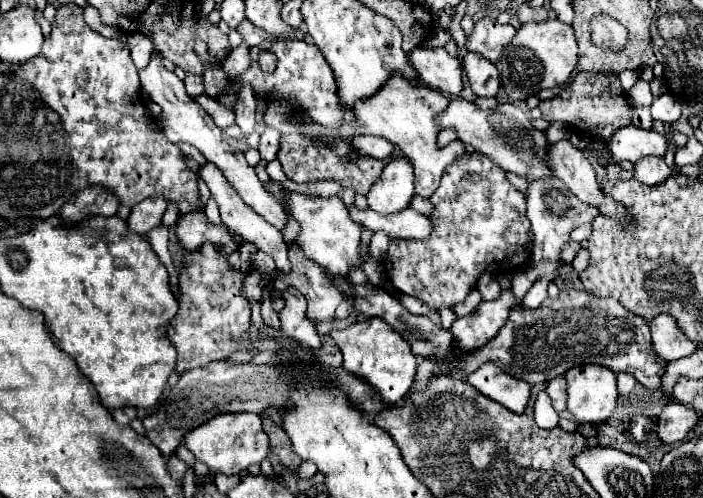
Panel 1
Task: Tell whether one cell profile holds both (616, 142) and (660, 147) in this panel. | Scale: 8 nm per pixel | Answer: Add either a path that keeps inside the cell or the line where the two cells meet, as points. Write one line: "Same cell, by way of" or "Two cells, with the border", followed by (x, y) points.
Same cell, by way of (615, 146)

